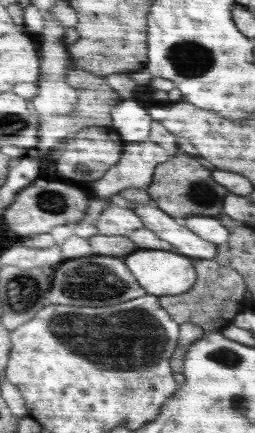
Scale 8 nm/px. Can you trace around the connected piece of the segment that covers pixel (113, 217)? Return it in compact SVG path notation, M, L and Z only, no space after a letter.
M112 206L102 212L102 216L96 222L96 228L104 236L128 236L134 230L142 228L142 222L132 210Z

